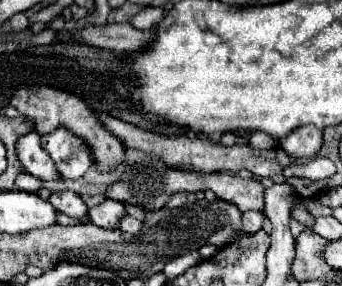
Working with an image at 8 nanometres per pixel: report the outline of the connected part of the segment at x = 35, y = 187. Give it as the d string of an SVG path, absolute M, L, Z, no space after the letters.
M20 174L16 178L16 188L24 190L24 192L38 192L42 188L42 180L30 176L30 174Z

